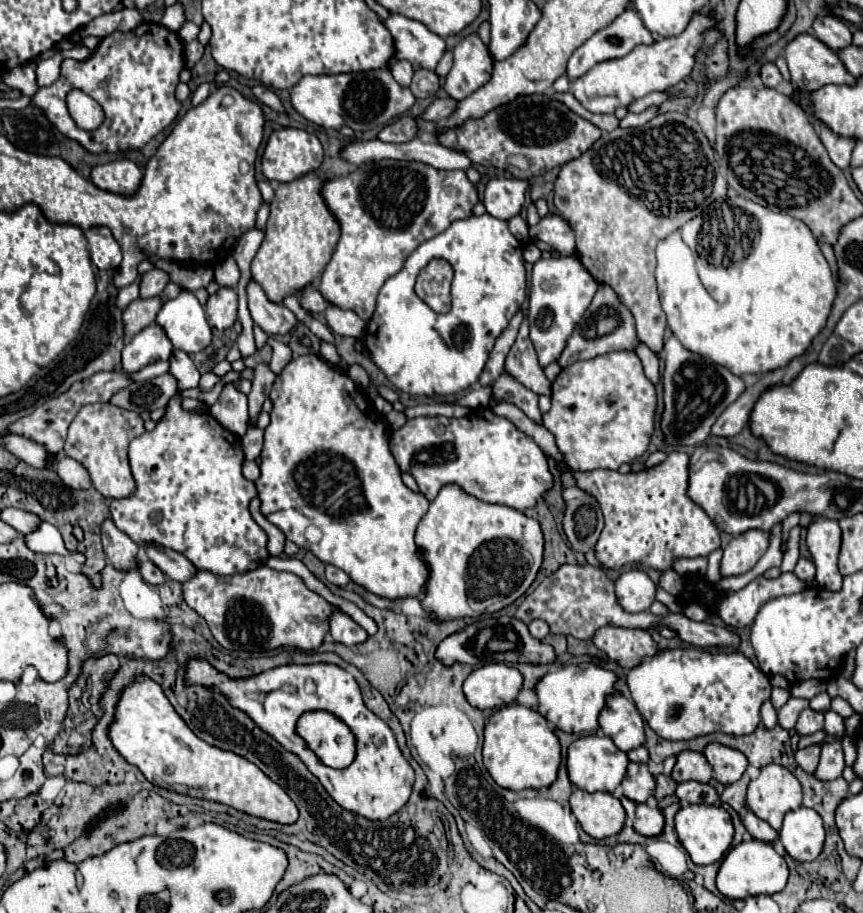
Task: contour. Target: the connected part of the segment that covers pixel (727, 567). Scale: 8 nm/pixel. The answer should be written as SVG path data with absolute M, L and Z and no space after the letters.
M748 530L736 536L726 548L720 562L722 576L738 576L754 568L770 544L770 536L764 530Z

